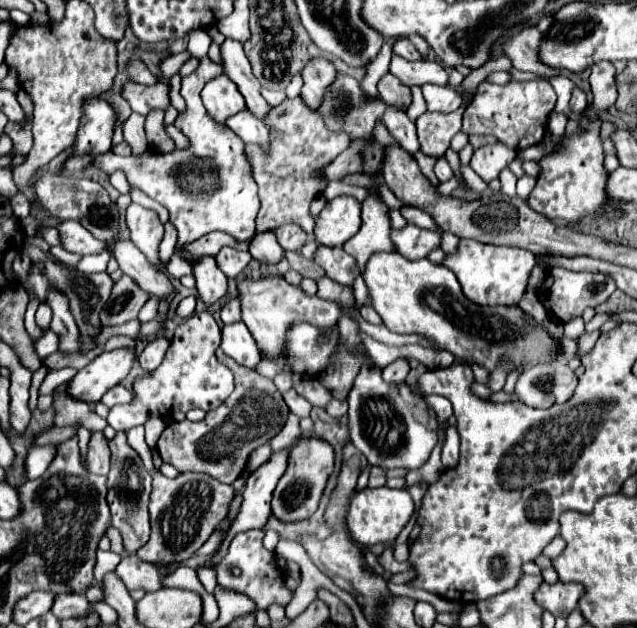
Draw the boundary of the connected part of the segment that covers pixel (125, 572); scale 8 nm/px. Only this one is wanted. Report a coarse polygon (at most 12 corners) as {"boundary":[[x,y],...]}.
{"boundary":[[125,556],[115,572],[127,590],[155,592],[175,570]]}

